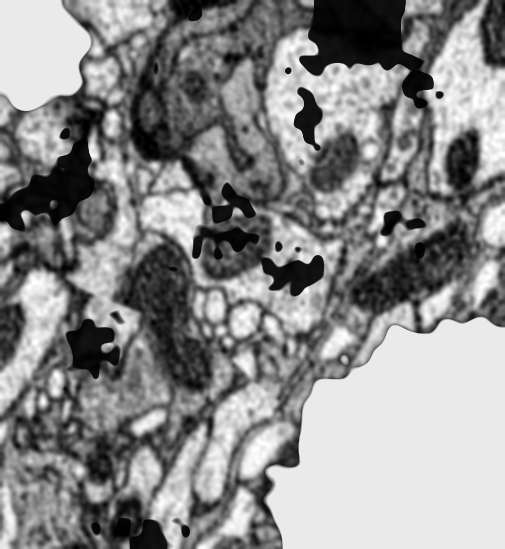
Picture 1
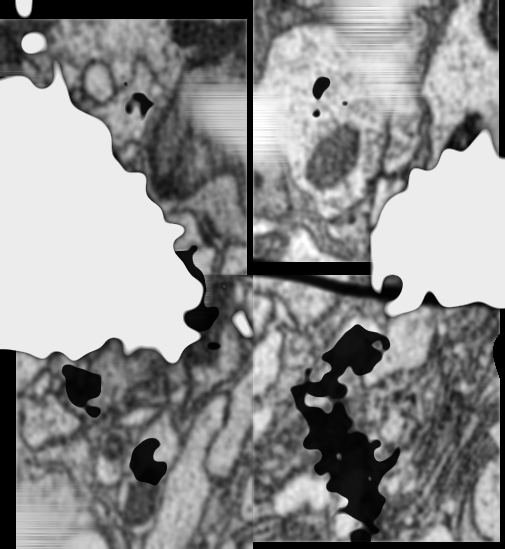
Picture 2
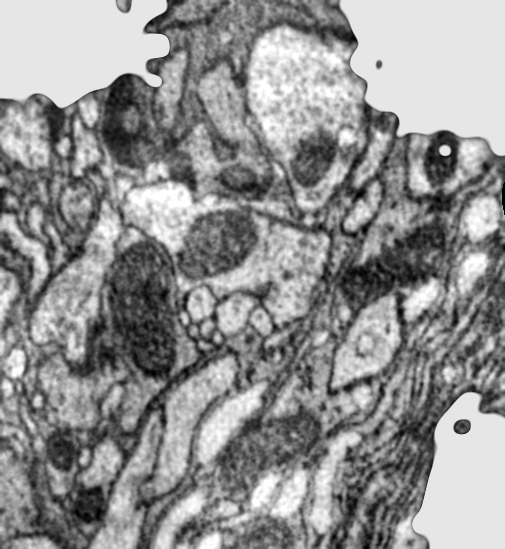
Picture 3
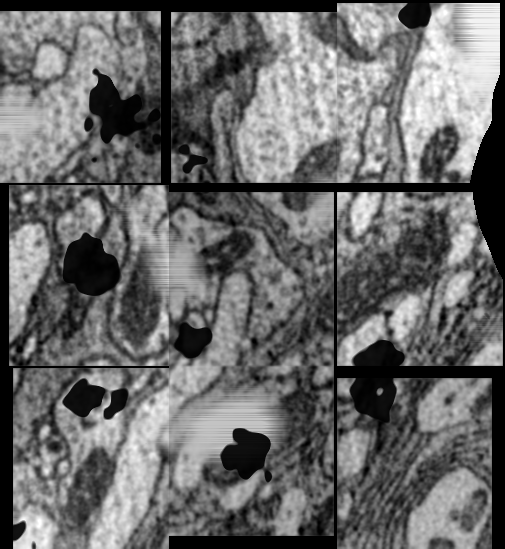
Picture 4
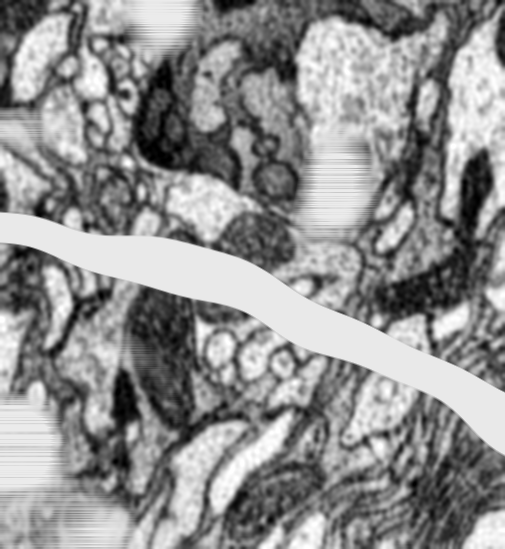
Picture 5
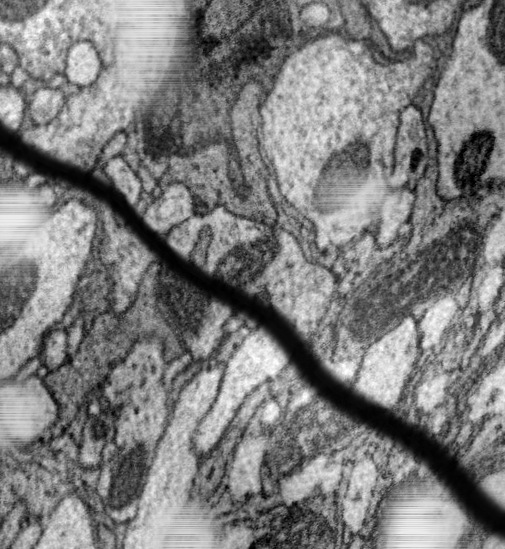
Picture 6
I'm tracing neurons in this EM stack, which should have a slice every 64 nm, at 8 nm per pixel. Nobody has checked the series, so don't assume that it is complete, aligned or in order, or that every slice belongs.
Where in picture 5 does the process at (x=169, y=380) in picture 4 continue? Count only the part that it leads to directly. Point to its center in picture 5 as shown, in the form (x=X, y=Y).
(x=193, y=466)

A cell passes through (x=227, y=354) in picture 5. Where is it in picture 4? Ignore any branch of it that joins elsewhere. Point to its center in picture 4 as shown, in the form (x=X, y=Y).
(x=176, y=299)

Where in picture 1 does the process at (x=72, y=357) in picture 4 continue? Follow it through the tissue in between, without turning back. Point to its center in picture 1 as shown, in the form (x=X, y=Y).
(x=105, y=402)

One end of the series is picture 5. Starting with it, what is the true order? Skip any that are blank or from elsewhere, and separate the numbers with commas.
5, 3, 1, 2, 6, 4

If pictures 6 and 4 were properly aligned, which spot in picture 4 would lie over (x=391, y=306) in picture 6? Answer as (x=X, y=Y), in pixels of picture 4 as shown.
(x=359, y=308)

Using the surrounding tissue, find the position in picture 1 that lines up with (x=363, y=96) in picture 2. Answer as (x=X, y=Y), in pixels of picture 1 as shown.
(x=366, y=96)

